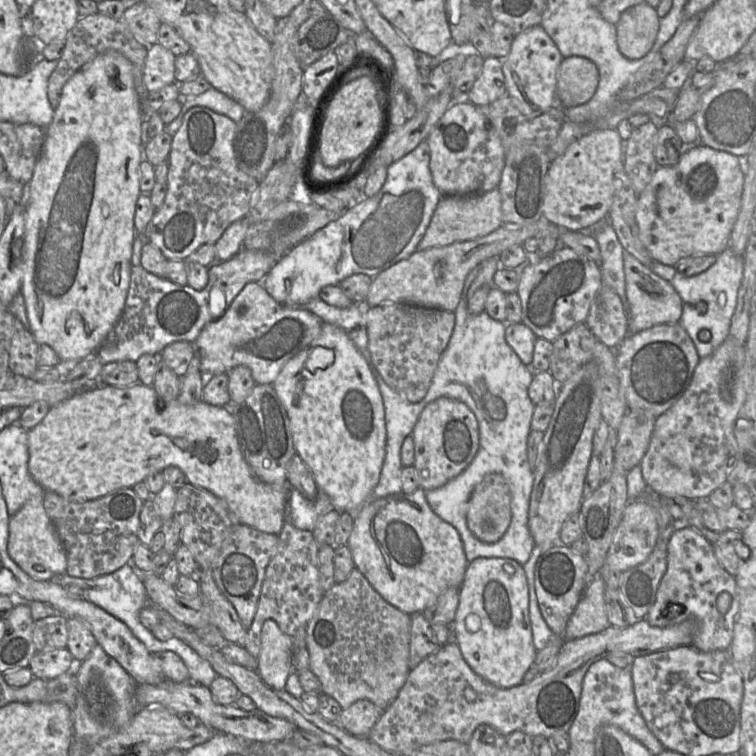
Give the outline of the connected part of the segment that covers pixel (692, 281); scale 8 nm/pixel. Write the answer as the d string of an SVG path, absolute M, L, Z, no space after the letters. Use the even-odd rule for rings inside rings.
M730 247L723 253L718 254L715 263L706 271L691 277L685 277L676 272L670 284L677 291L683 301L683 311L680 318L680 325L686 330L692 339L700 359L711 355L729 336L733 314L736 309L737 295L743 278L744 257L736 255ZM698 301L705 301L708 309L705 314L699 314L694 305Z

